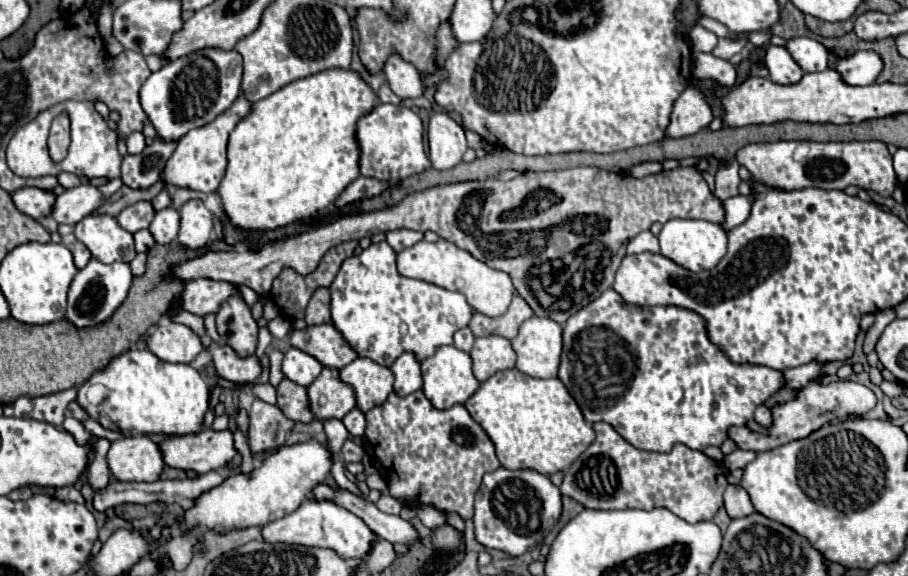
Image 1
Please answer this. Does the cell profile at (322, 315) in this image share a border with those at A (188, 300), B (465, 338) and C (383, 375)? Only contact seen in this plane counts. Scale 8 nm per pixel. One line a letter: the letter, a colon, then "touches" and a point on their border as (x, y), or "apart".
A: apart
B: apart
C: apart

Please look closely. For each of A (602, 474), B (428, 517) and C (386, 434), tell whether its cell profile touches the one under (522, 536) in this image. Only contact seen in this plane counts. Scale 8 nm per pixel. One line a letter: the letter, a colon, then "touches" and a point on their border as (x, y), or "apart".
A: touches (559, 490)
B: apart
C: touches (478, 490)

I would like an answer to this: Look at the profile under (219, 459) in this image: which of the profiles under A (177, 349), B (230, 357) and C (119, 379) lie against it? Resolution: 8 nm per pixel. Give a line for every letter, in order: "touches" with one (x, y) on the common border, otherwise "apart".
A: apart
B: apart
C: touches (189, 433)

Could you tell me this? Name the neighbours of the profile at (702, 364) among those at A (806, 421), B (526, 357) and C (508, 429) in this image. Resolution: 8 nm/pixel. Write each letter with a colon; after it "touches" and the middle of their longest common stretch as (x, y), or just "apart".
A: touches (734, 426)
B: touches (561, 350)
C: touches (574, 400)

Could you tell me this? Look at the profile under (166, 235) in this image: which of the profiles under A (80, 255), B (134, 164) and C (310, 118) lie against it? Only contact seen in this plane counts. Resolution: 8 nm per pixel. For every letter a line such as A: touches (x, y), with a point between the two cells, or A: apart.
A: apart
B: apart
C: apart

